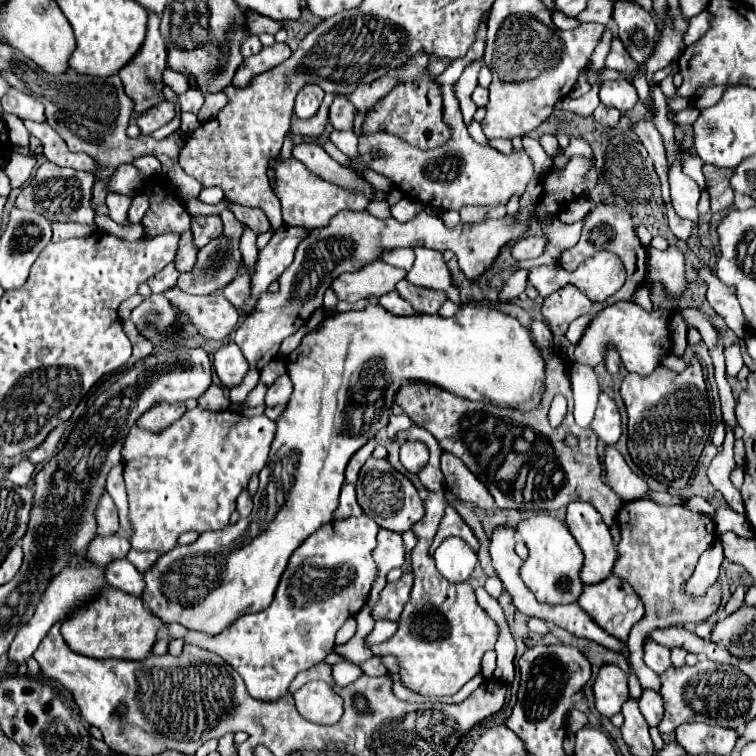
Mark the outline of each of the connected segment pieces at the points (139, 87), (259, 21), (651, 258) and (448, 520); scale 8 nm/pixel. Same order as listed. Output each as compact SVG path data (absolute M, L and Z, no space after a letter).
M149 13L145 47L141 47L141 55L129 63L119 77L125 79L125 93L135 103L133 113L143 115L163 101L163 69L165 63L165 41L159 33L159 17Z
M245 11L249 19L249 35L261 35L261 33L271 33L275 35L283 23L273 23L273 19L265 19L263 15L253 15L251 11Z
M669 245L665 251L649 249L646 279L664 286L669 297L679 301L687 289L685 255L679 247Z
M447 505L447 509L445 509L445 515L443 515L443 521L441 521L441 527L439 527L437 535L435 535L433 545L437 547L437 545L439 545L445 537L449 537L449 535L459 535L459 537L465 539L475 551L479 549L477 537L473 535L473 531L469 529L469 525L461 519L461 515L459 515L451 505Z

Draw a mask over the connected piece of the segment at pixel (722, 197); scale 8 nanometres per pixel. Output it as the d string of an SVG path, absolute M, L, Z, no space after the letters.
M703 165L703 175L707 181L707 193L711 195L711 211L723 211L733 205L735 191L729 185L733 169L723 169L717 165Z

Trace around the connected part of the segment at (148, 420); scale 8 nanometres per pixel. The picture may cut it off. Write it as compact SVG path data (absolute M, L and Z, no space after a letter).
M157 403L149 411L145 411L139 419L137 425L145 427L149 431L163 431L169 427L173 421L177 421L185 413L185 403Z

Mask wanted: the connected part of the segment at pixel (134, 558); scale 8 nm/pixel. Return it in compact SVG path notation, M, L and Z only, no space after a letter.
M131 549L129 555L127 555L127 559L129 559L141 573L145 573L147 569L151 569L153 563L155 563L159 557L161 557L161 551L135 551L135 549Z

